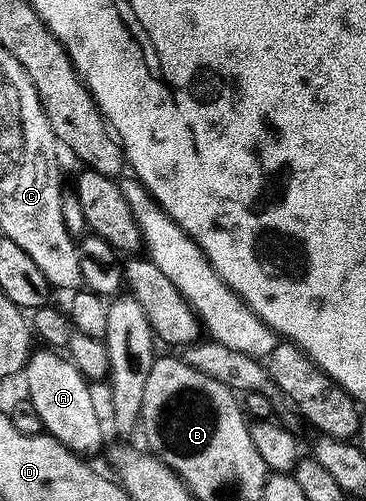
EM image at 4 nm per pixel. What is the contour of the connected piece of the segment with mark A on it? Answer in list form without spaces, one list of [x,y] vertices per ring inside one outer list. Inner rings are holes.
[[[36,348],[29,354],[23,372],[28,385],[27,398],[33,402],[35,411],[41,417],[43,429],[74,454],[89,456],[88,454],[94,453],[104,438],[104,430],[100,427],[100,414],[96,411],[96,402],[92,399],[91,388],[88,387],[91,386],[89,379],[72,363],[72,359],[52,348]]]

